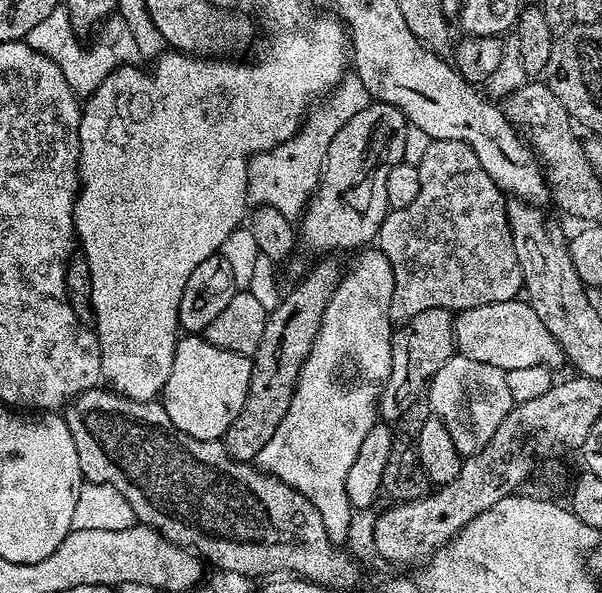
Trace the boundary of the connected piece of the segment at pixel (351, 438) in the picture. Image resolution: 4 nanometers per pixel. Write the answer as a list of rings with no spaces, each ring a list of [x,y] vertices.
[[[365,249],[358,255],[361,256],[342,274],[335,293],[331,293],[327,309],[323,309],[319,333],[311,345],[307,361],[301,366],[291,405],[287,405],[287,414],[283,421],[279,421],[279,429],[275,429],[271,441],[259,449],[255,460],[256,466],[265,474],[283,480],[288,487],[307,497],[311,505],[315,505],[323,521],[323,529],[327,529],[327,537],[338,545],[344,544],[355,516],[355,508],[347,497],[347,473],[359,454],[363,437],[378,426],[377,402],[385,395],[385,384],[389,381],[393,364],[395,324],[389,314],[395,277],[391,273],[391,261],[387,261],[379,249]]]

